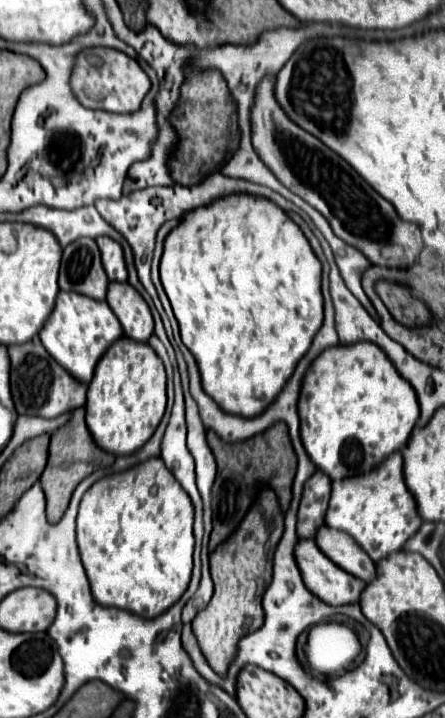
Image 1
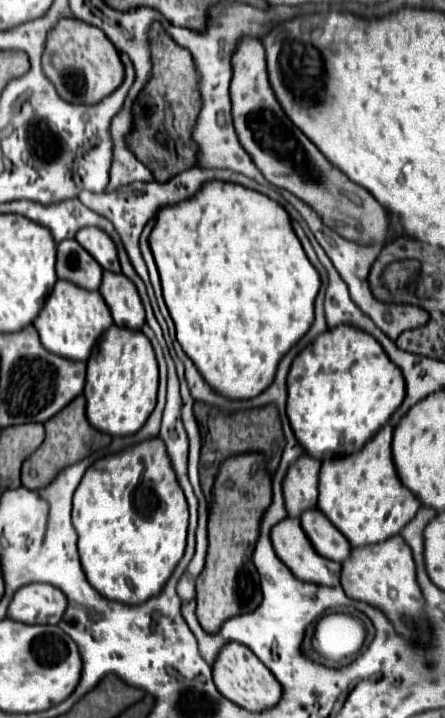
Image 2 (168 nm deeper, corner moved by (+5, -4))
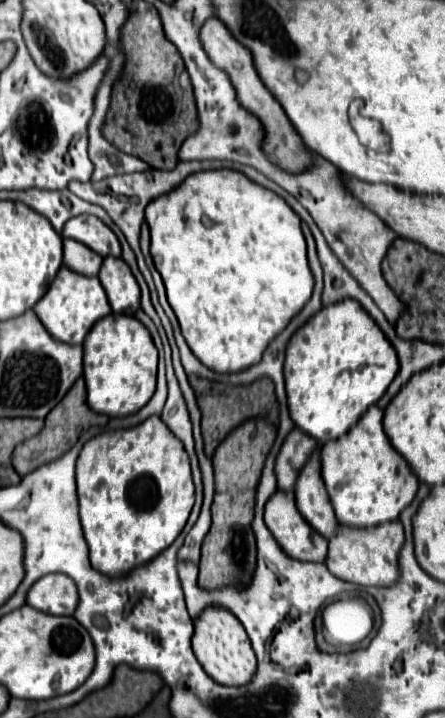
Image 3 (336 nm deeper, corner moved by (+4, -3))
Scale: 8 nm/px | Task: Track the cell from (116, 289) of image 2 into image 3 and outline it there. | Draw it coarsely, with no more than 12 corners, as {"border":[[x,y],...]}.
{"border":[[105,258],[99,280],[115,314],[135,314],[141,290],[121,258]]}

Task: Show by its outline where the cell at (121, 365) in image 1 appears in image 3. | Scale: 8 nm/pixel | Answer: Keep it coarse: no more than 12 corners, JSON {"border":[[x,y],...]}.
{"border":[[135,316],[83,342],[87,404],[137,414],[155,394],[157,348]]}

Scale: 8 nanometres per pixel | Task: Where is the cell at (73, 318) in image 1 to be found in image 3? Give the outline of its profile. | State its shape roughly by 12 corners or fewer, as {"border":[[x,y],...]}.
{"border":[[61,268],[33,312],[65,344],[111,314],[97,278]]}

